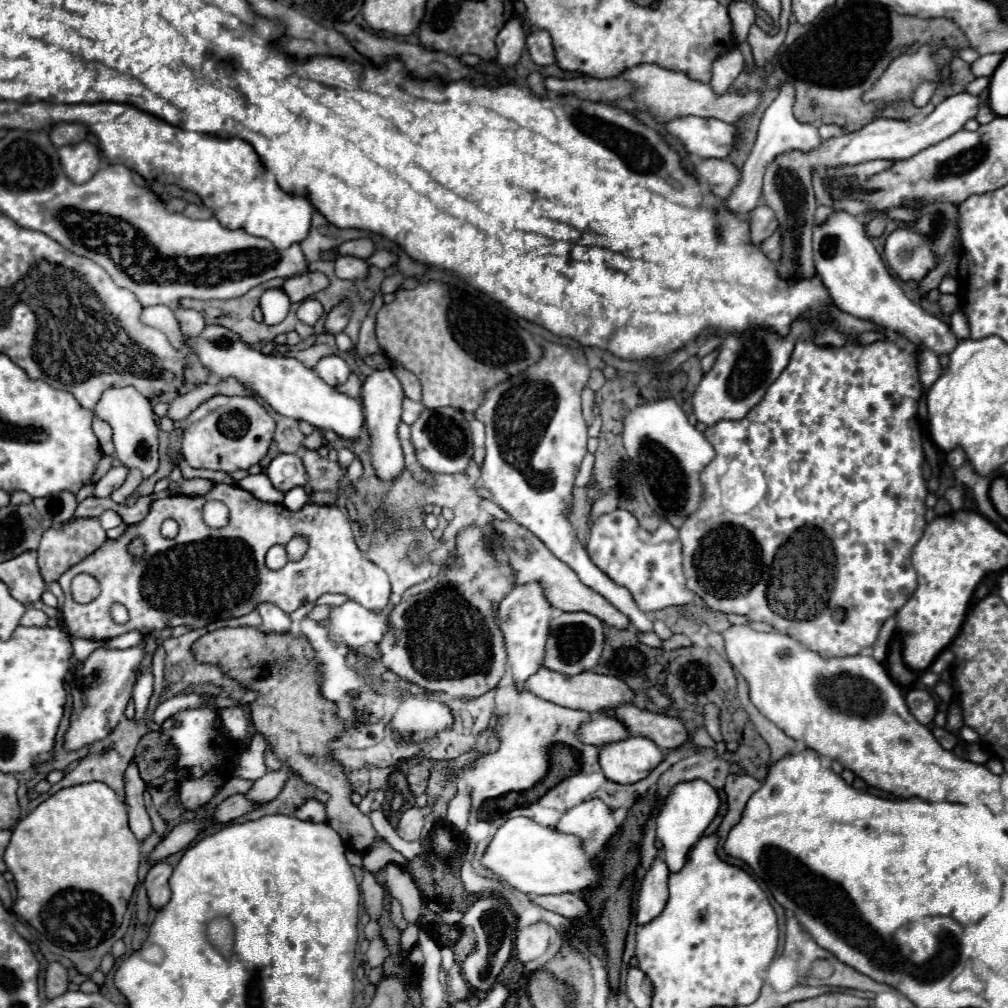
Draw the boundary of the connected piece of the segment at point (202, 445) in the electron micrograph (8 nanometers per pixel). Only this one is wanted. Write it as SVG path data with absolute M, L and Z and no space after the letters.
M213 396L193 410L183 420L181 452L187 454L187 464L191 468L207 468L221 472L249 470L249 466L259 464L267 454L273 440L275 422L267 410L251 396Z

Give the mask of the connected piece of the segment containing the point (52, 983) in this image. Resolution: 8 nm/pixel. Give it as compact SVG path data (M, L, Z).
M53 962L49 964L47 968L47 976L45 976L45 994L47 998L55 998L55 996L61 996L65 990L67 990L67 968Z

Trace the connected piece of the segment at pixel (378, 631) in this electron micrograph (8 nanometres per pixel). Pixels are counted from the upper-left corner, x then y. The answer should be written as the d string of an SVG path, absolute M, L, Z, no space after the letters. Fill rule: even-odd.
M347 600L341 606L331 606L327 622L329 640L335 646L359 648L365 644L379 644L383 632L387 632L385 614L375 616L353 600Z

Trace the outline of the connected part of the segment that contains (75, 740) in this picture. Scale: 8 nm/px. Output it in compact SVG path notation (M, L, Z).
M133 646L127 650L97 648L85 660L83 668L77 670L75 680L71 684L73 716L71 716L71 726L67 730L67 736L65 736L67 750L79 750L87 744L103 740L119 724L119 720L125 714L125 706L131 698L131 690L133 690L141 660L143 660L141 646Z

